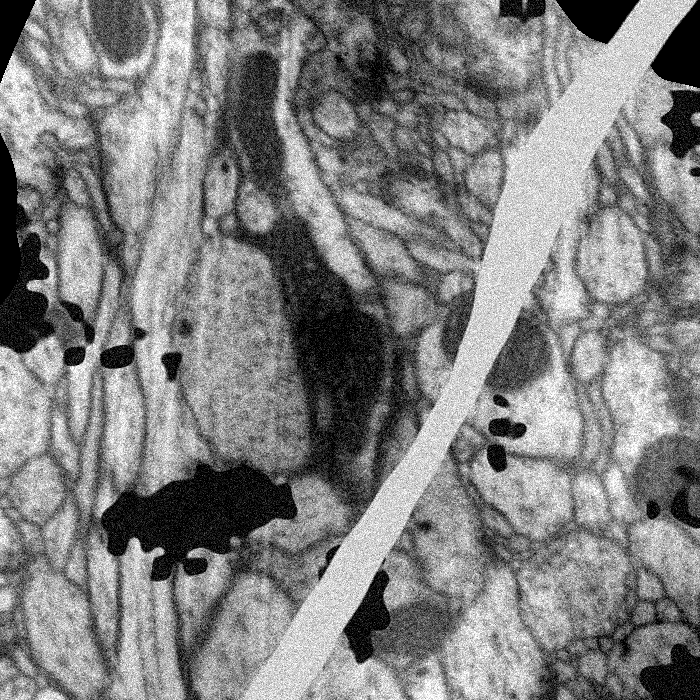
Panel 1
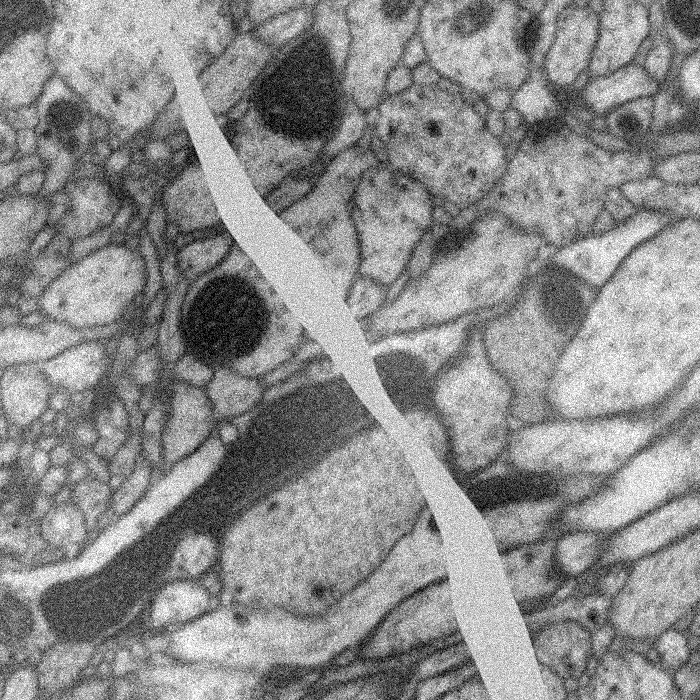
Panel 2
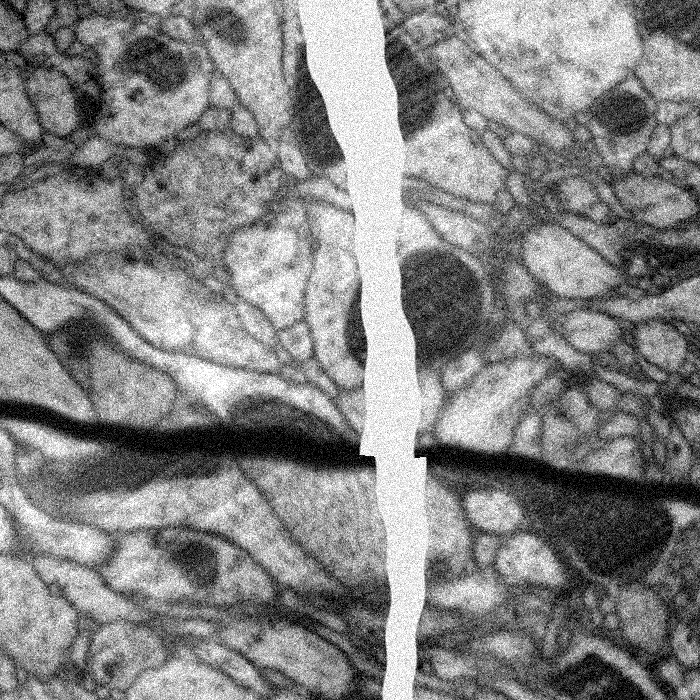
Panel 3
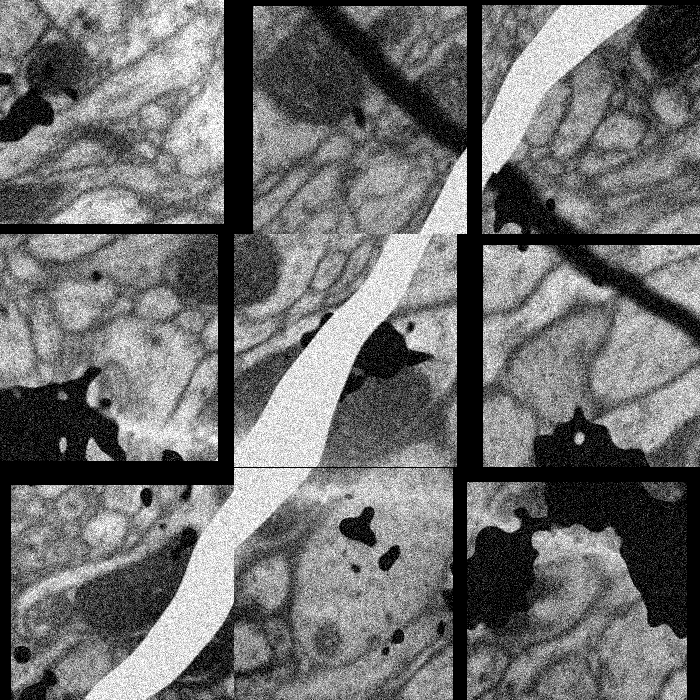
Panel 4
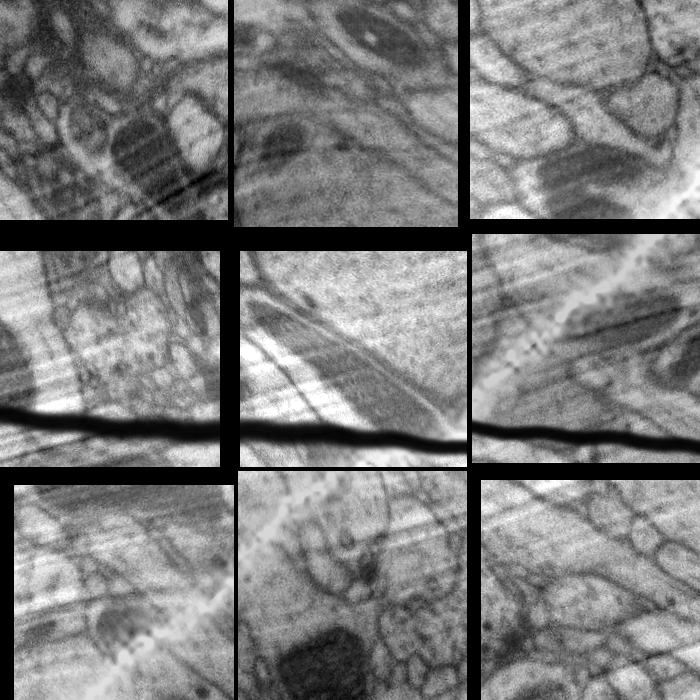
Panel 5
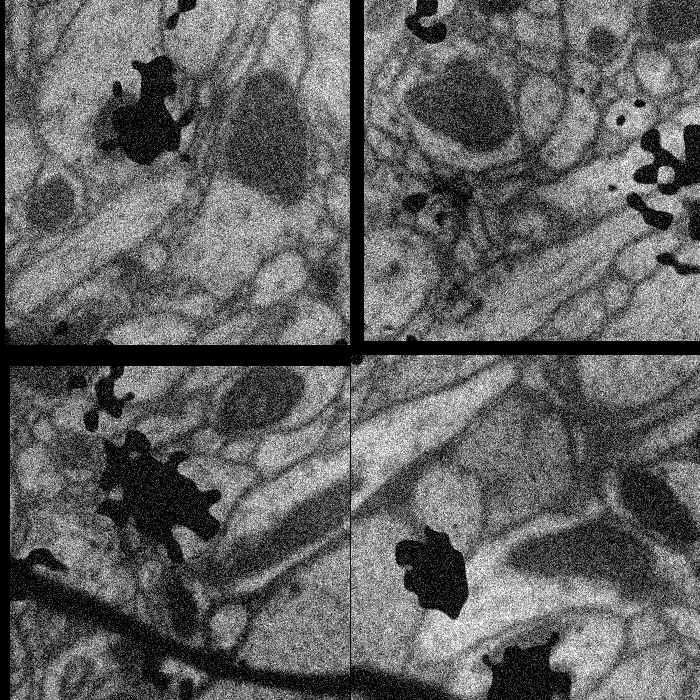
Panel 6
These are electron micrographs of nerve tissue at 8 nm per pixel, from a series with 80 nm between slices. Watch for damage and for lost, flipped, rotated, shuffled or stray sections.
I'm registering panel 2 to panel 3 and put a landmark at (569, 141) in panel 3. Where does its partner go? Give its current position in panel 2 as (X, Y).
(115, 149)

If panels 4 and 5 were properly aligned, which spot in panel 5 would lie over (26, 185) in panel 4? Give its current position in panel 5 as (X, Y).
(147, 503)

